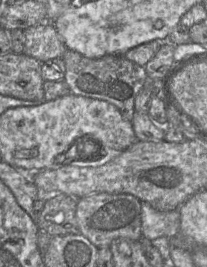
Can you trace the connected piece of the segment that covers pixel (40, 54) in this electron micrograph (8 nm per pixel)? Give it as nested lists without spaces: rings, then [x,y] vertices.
[[[45,21],[24,31],[24,54],[41,63],[61,58],[67,50],[53,23]]]

